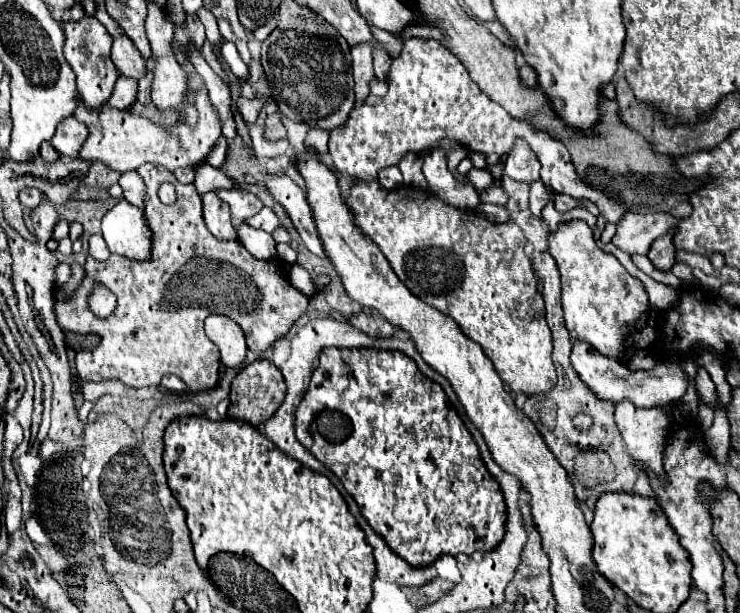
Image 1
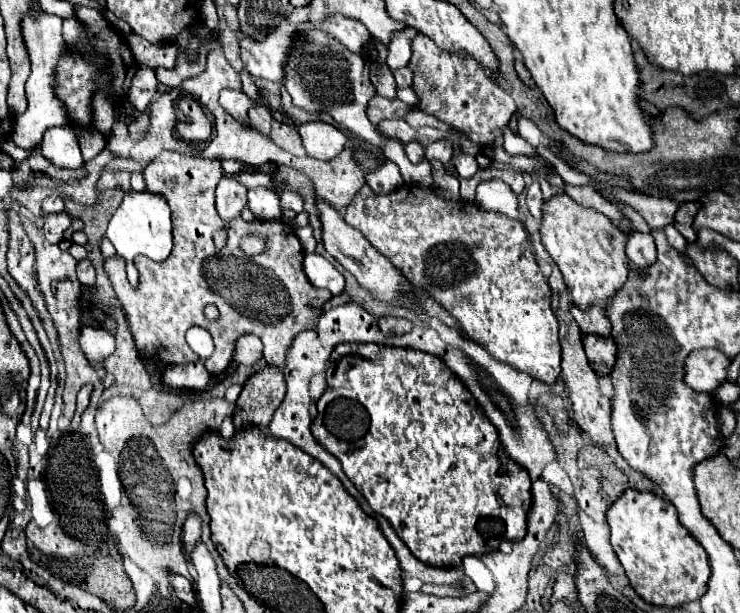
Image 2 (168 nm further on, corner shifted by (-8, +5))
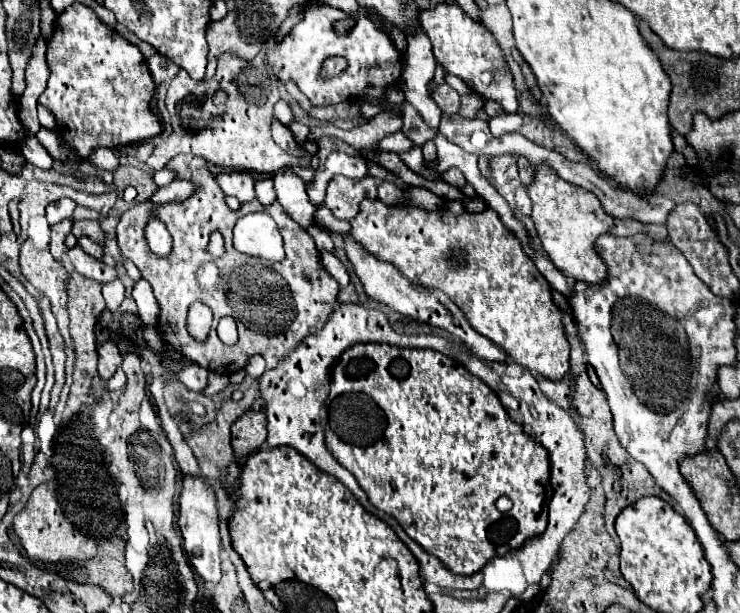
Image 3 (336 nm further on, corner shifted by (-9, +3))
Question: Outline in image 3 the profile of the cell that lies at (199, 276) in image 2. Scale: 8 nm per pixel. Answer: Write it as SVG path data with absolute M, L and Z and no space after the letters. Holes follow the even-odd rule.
M179 154L179 156L175 156L175 158L171 158L169 162L167 162L167 166L165 166L167 170L171 170L171 172L175 172L175 178L183 178L183 180L189 180L189 182L193 182L197 188L195 188L195 194L191 194L187 200L181 200L181 202L169 202L169 204L165 204L163 208L159 208L157 210L157 216L167 224L167 228L169 228L169 232L171 232L171 236L173 236L173 250L171 250L171 254L169 256L165 256L165 258L159 258L159 256L155 256L149 248L147 248L147 242L145 242L145 236L143 236L143 228L145 228L145 224L147 224L147 216L149 216L149 202L145 202L145 204L139 204L137 208L131 208L131 210L127 210L123 216L121 216L121 220L119 220L119 224L117 224L117 240L119 240L119 248L121 248L121 254L125 256L125 258L129 258L137 268L139 268L139 272L141 272L141 276L151 284L151 288L153 288L153 294L155 294L155 298L157 298L157 302L159 302L159 308L161 308L161 312L159 312L159 326L163 328L163 332L167 330L169 332L169 328L171 328L171 344L173 344L173 348L181 354L181 356L185 356L185 358L189 358L191 362L195 362L195 364L199 364L199 366L203 366L203 368L207 368L207 370L211 370L211 372L227 372L231 366L235 366L235 372L237 370L241 370L241 368L245 368L245 364L247 364L247 358L251 356L251 354L261 354L261 356L265 356L265 360L267 360L267 366L269 368L275 368L279 362L281 362L281 358L285 358L305 336L309 336L309 334L317 334L317 332L321 332L323 330L323 326L325 326L325 322L327 322L327 318L329 318L329 314L331 314L331 310L333 310L333 306L335 306L335 300L337 300L337 292L339 292L339 284L329 276L329 274L325 274L325 270L321 270L321 262L319 262L319 252L317 252L317 248L315 248L315 242L313 242L313 238L305 232L305 228L301 228L297 222L293 222L287 214L285 214L285 210L283 210L283 206L281 204L271 204L271 206L261 206L257 200L253 200L253 202L247 202L247 204L243 204L241 206L241 210L239 212L233 212L229 206L227 206L227 202L225 202L225 194L223 194L223 190L217 186L217 180L215 180L215 176L209 172L209 168L207 168L207 162L203 160L203 158L199 158L199 156L193 156L193 154ZM259 210L265 210L275 222L277 222L277 226L279 226L279 232L281 232L281 236L283 236L283 242L285 242L285 258L281 260L281 262L269 262L269 260L259 260L259 258L247 258L245 254L239 254L235 248L233 248L233 242L231 242L231 236L233 236L233 226L235 226L235 222L241 218L241 216L245 216L245 214L249 214L249 212L259 212ZM213 230L219 230L221 234L223 234L223 238L225 238L225 254L221 256L221 258L213 258L209 252L207 252L207 244L209 244L209 234L213 232ZM191 302L203 302L203 304L207 304L211 310L213 310L213 316L215 316L215 324L213 324L213 328L211 328L211 332L209 332L209 336L207 336L207 340L195 340L191 334L189 334L189 330L187 330L187 310L189 310L189 306L191 306ZM223 316L231 316L231 318L235 318L235 322L237 322L237 330L239 330L239 342L235 344L235 346L227 346L227 344L223 344L219 338L217 338L217 332L215 332L215 326L217 326L217 322L219 322L219 318L223 318Z

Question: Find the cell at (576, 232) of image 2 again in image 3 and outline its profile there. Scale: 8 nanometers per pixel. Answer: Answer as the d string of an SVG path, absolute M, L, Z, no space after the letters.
M539 166L535 184L527 186L529 196L533 200L531 218L535 222L539 240L543 250L553 260L553 264L575 282L585 282L595 286L597 282L607 278L607 266L597 254L595 244L597 236L603 236L615 228L615 220L603 210L601 202L587 190L577 188L565 180L561 180L551 168Z

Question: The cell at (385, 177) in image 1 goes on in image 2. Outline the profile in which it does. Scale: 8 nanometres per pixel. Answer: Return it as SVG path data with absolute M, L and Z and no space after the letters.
M384 162L380 168L376 168L372 172L366 172L364 178L366 178L366 184L376 194L394 192L396 188L400 188L404 184L404 180L400 176L400 170L398 170L398 166L394 162Z

